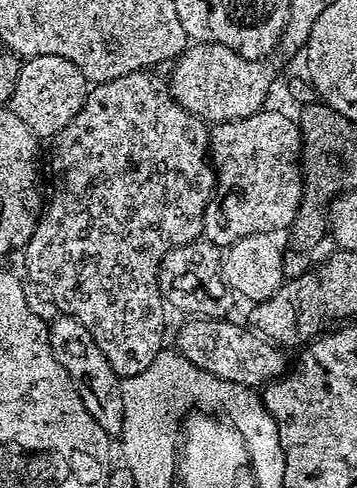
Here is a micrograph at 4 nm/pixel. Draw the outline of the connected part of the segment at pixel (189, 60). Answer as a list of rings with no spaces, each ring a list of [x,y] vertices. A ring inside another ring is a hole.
[[[193,43],[172,62],[173,74],[168,74],[169,90],[187,111],[206,123],[234,121],[255,115],[266,108],[269,88],[273,85],[273,69],[268,60],[249,61],[231,47],[219,43]]]

